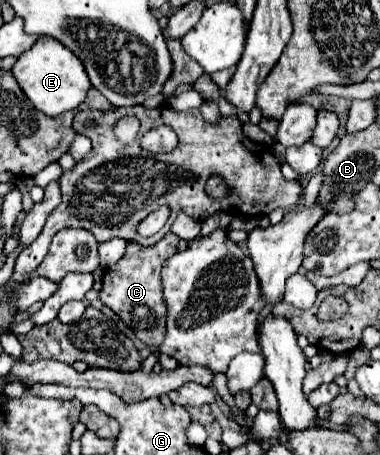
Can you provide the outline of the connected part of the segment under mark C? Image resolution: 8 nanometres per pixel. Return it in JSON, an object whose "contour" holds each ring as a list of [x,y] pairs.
{"contour":[[[166,234],[158,244],[154,246],[140,246],[130,242],[126,246],[126,254],[120,258],[120,262],[116,262],[114,266],[110,266],[104,274],[102,280],[102,290],[100,290],[100,300],[112,308],[124,324],[128,324],[136,338],[140,338],[144,344],[148,346],[160,346],[160,342],[164,340],[164,322],[166,322],[166,306],[164,306],[164,292],[162,292],[162,278],[160,278],[160,270],[164,266],[164,262],[176,254],[184,250],[184,240],[178,238],[176,234]]]}

